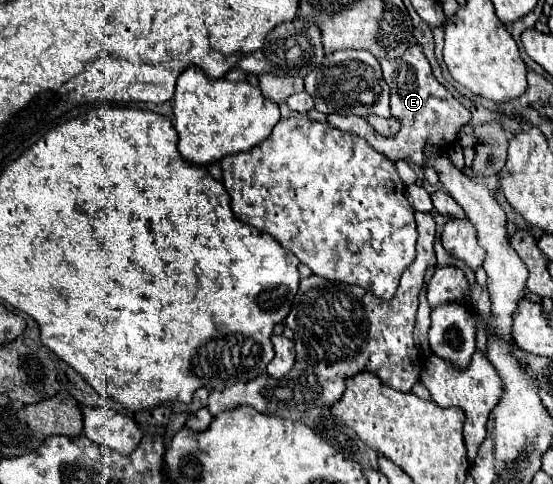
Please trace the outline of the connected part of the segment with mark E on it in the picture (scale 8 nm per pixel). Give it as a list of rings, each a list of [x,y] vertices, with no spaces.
[[[413,44],[411,48],[407,48],[401,58],[395,58],[395,60],[383,58],[381,68],[383,68],[385,82],[391,88],[391,114],[403,122],[399,134],[395,138],[383,138],[381,134],[371,130],[365,118],[359,118],[359,116],[327,116],[327,122],[339,130],[365,138],[375,150],[379,150],[379,154],[385,154],[391,160],[407,158],[423,166],[423,160],[425,160],[423,146],[427,142],[437,148],[443,148],[443,146],[449,148],[451,144],[455,144],[459,128],[471,120],[471,112],[457,98],[453,98],[443,84],[439,84],[433,78],[431,64],[419,44]]]

